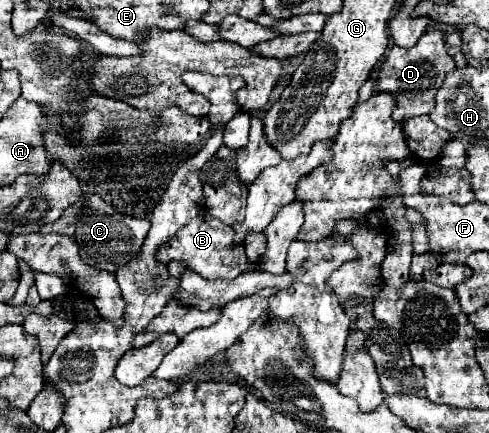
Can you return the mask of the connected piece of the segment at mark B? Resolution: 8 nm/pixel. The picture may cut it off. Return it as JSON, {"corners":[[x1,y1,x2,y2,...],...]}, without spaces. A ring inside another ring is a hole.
{"corners":[[209,213,197,215,187,225,183,225,173,239,159,247,157,261,161,261,163,265,179,261,205,279,235,279,239,273,245,273,249,269,249,261,245,257,245,249,241,245,233,245,233,237,235,231,223,225,219,219,211,217]]}

